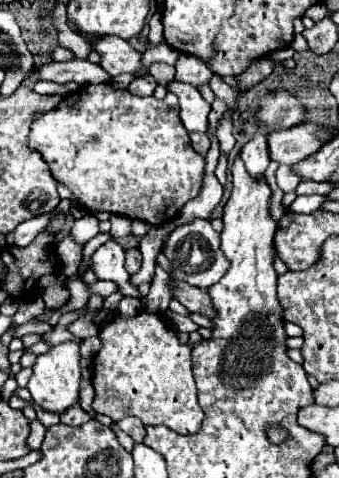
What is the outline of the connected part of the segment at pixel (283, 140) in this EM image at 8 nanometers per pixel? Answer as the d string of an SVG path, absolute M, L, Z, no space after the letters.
M300 125L292 129L274 131L268 135L268 151L270 159L276 163L294 165L304 157L316 153L322 147L322 141L316 139L316 129L320 125Z

